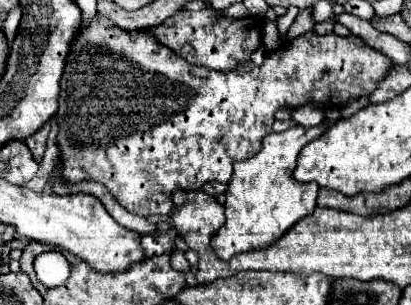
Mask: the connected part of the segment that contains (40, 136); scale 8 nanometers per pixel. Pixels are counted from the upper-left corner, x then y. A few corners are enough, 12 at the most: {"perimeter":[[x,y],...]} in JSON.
{"perimeter":[[50,121],[44,123],[26,145],[36,161],[42,159]]}

